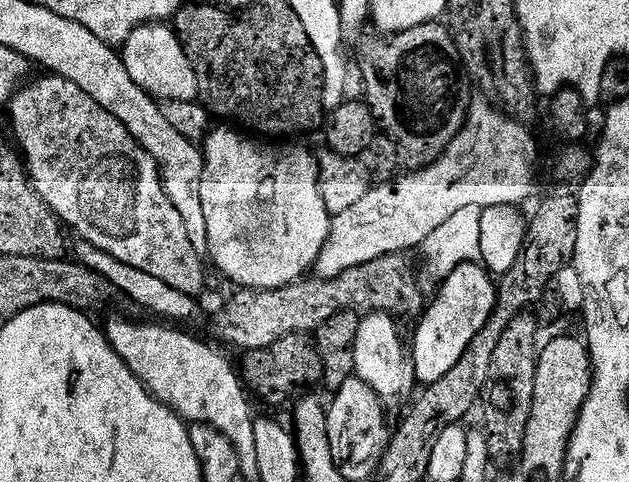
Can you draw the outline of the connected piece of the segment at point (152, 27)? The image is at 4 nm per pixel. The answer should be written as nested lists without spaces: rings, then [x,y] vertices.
[[[156,22],[134,28],[127,41],[121,45],[121,55],[125,62],[125,70],[129,70],[129,78],[133,78],[133,82],[137,82],[137,86],[141,86],[141,90],[145,90],[148,96],[156,101],[185,102],[198,97],[197,78],[193,74],[193,66],[189,58],[185,58],[185,50],[177,38],[174,27]]]

